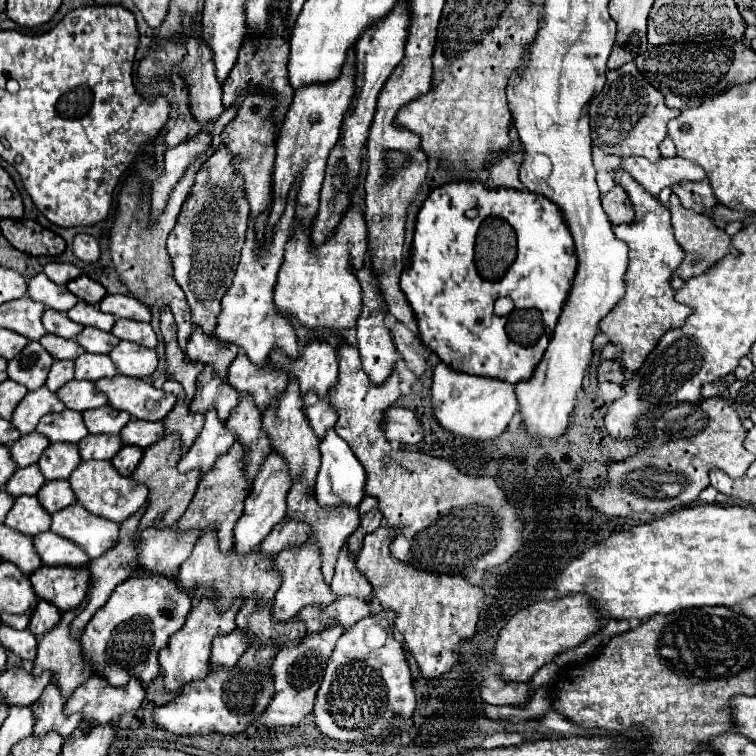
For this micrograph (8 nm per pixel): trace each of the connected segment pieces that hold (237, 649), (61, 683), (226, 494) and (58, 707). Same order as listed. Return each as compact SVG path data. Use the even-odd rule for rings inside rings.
M233 630L229 636L219 636L213 640L211 666L213 668L233 668L241 654L247 650L247 640L239 630Z
M69 612L53 632L37 638L39 646L33 666L35 676L49 670L63 696L71 696L75 688L85 684L91 676L89 668L81 664L81 646L69 636L69 620L73 620L73 616L77 616L77 612Z
M237 442L225 456L221 456L221 464L217 464L217 472L209 472L205 480L199 482L199 488L195 492L195 498L183 512L183 516L177 520L177 526L187 532L187 530L199 530L199 536L203 536L209 528L215 530L219 550L223 554L229 554L233 548L233 524L237 516L243 512L243 500L241 492L245 492L245 476L241 476L241 464L237 464L237 456L241 456L241 448L237 448Z
M53 682L45 688L37 704L31 706L33 716L35 716L35 726L33 726L33 738L45 738L47 732L57 732L63 738L69 738L71 732L81 724L81 716L65 716L63 714L63 704L61 694L57 688L53 688Z

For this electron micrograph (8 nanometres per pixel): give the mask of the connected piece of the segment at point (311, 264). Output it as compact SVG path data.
M351 206L349 212L345 212L345 220L341 220L341 232L321 248L321 256L313 256L309 252L309 232L301 232L301 236L291 236L285 248L285 262L279 270L277 284L275 284L275 308L291 318L297 318L305 328L309 330L329 330L329 332L343 332L349 328L355 328L357 318L361 314L361 286L359 280L353 276L353 268L361 268L363 258L367 252L367 226L363 220L363 214L359 208Z

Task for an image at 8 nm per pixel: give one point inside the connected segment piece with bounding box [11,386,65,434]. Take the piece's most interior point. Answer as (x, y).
(36, 404)

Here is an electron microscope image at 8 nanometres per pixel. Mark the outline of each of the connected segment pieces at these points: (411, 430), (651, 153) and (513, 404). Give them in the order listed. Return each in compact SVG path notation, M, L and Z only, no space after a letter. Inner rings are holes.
M395 406L385 410L383 434L389 442L395 440L399 444L417 444L423 438L423 430L417 416L407 408L395 408Z
M627 62L621 68L607 72L605 88L591 102L591 138L605 154L615 154L619 158L643 156L657 162L661 158L659 144L667 136L667 122L677 114L677 110L665 106L663 94L643 78L635 62Z
M439 362L433 372L431 408L437 422L451 434L469 440L495 440L505 432L507 424L517 412L517 398L513 392L513 384L453 372L449 370L449 366Z

